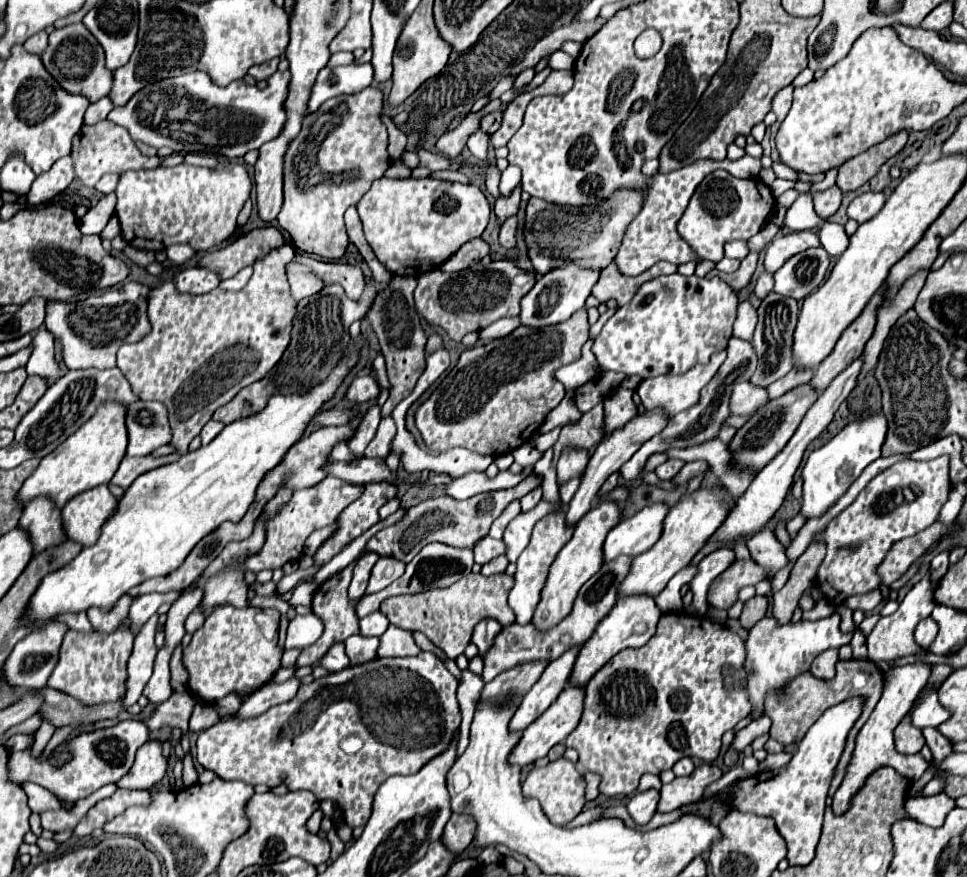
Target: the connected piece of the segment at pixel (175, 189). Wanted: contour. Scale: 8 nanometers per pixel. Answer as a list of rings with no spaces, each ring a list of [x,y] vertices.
[[[221,162],[215,168],[179,164],[173,168],[135,170],[121,174],[115,190],[115,214],[129,246],[161,252],[173,244],[187,244],[195,252],[221,246],[237,230],[237,216],[249,200],[253,182],[245,164]]]

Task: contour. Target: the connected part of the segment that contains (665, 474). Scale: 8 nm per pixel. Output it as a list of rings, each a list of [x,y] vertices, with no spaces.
[[[669,458],[667,462],[663,462],[661,466],[657,466],[655,474],[661,478],[661,480],[671,480],[681,468],[683,468],[683,460],[675,460],[675,458]]]

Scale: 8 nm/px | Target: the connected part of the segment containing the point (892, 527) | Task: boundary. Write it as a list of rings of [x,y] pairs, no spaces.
[[[949,456],[935,460],[903,460],[877,474],[831,524],[821,532],[827,542],[827,556],[817,570],[817,584],[823,596],[839,606],[853,594],[865,594],[881,584],[875,574],[877,564],[893,542],[913,536],[935,522],[951,490]]]

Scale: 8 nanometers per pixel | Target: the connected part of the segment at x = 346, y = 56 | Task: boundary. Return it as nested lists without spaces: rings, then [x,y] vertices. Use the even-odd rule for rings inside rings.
[[[337,52],[331,56],[327,66],[333,68],[333,66],[345,66],[345,64],[353,64],[353,62],[355,62],[353,52]]]

